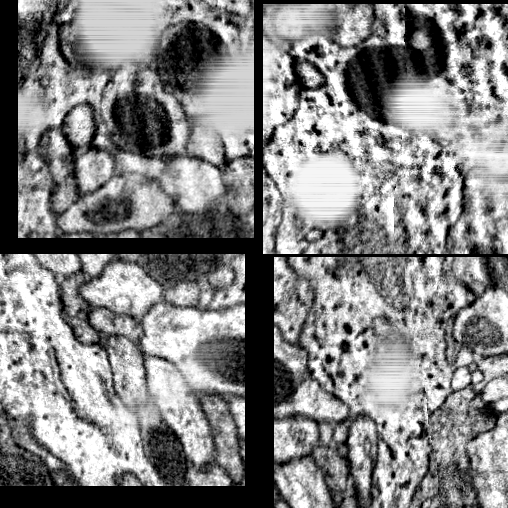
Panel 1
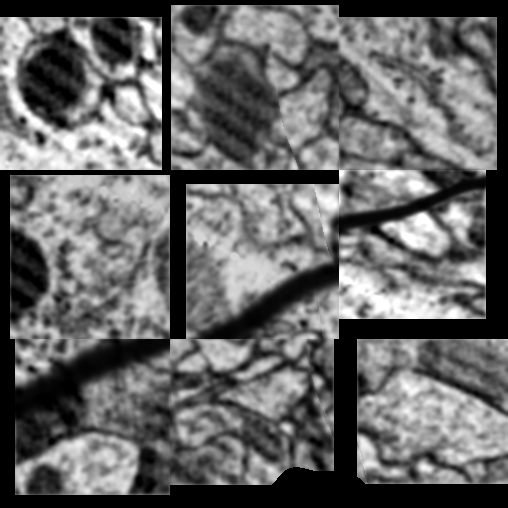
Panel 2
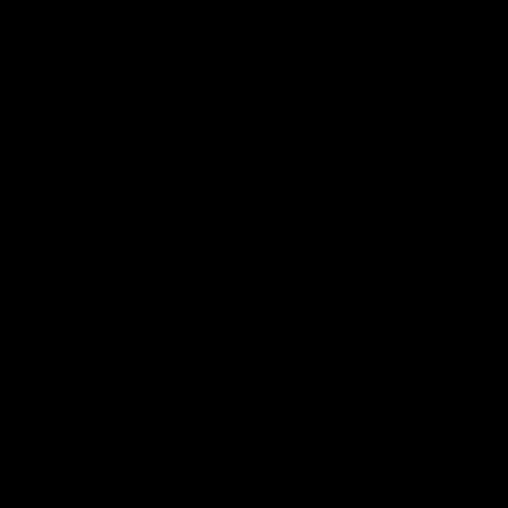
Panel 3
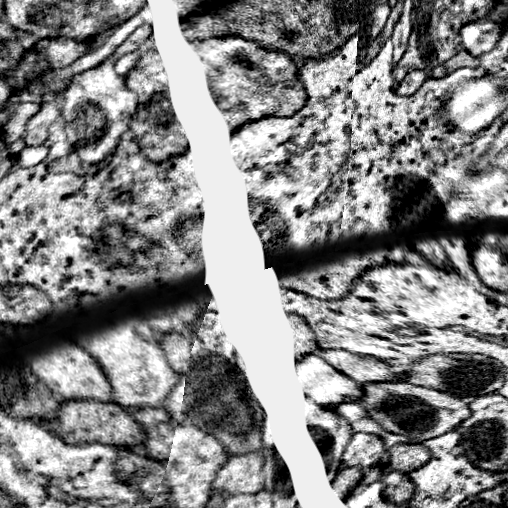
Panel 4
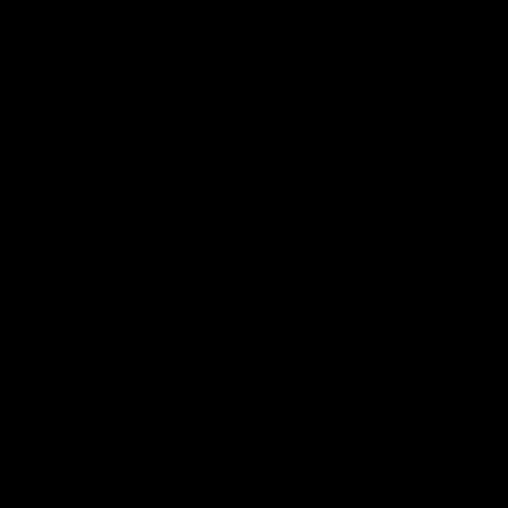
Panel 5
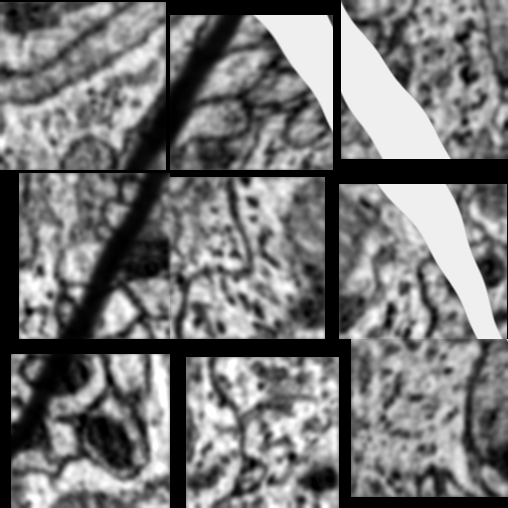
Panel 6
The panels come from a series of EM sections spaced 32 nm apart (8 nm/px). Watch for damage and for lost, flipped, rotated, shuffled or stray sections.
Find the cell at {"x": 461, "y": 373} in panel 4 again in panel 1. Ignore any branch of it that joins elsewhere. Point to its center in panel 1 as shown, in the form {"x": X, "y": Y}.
{"x": 195, "y": 64}

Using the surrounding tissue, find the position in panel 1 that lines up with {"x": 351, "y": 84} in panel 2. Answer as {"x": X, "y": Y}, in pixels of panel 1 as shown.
{"x": 78, "y": 329}

